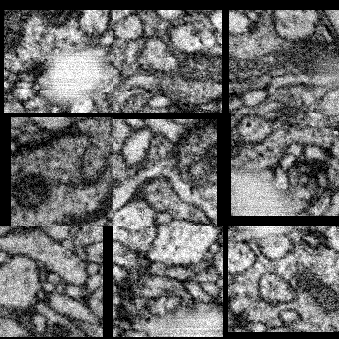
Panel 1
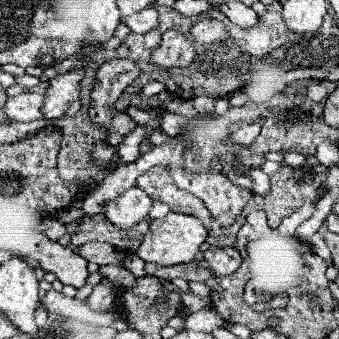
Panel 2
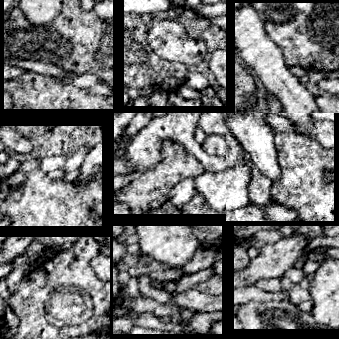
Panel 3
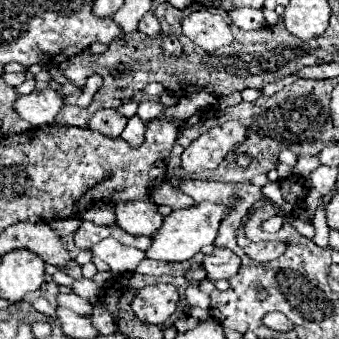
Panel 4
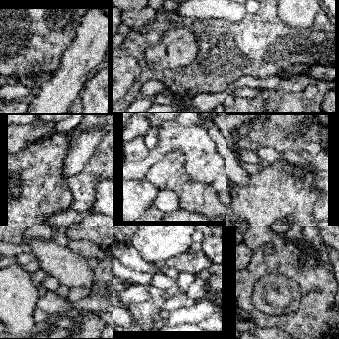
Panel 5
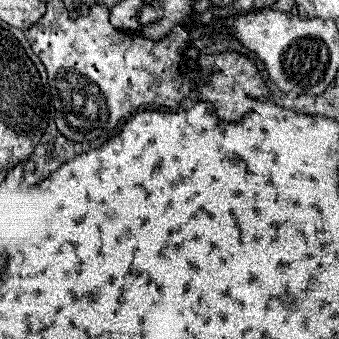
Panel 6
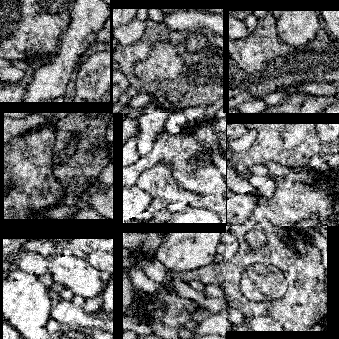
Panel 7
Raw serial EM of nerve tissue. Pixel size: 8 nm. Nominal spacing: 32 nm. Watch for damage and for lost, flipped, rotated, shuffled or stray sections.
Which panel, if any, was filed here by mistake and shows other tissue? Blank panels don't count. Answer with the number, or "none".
6

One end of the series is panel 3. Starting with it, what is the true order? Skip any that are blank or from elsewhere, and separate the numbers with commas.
3, 5, 7, 2, 1, 4

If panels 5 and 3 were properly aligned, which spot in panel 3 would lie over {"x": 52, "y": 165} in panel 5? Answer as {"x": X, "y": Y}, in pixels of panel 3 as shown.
{"x": 287, "y": 159}

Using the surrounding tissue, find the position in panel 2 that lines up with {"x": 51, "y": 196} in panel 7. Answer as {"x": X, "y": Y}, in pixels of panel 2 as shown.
{"x": 56, "y": 200}

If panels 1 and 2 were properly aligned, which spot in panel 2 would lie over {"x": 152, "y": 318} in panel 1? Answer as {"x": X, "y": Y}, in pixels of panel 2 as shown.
{"x": 144, "y": 317}

